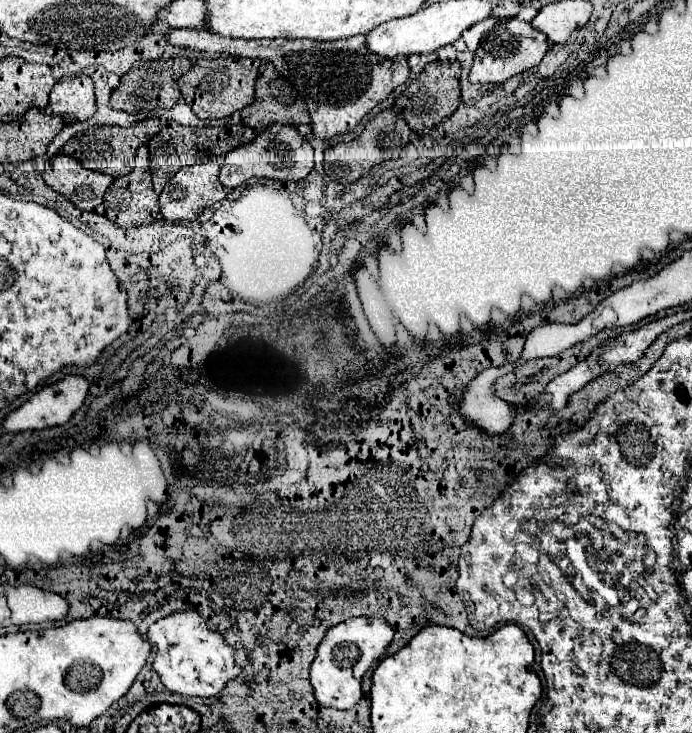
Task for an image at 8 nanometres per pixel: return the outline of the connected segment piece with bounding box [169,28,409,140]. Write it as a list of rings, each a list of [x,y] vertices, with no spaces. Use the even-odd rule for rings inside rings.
[[[181,28],[169,32],[169,42],[193,48],[201,52],[225,52],[231,56],[269,60],[275,68],[295,86],[299,96],[305,100],[311,114],[311,128],[315,138],[329,140],[337,134],[355,130],[365,114],[369,114],[381,100],[385,100],[397,86],[409,78],[407,58],[379,60],[367,52],[363,36],[347,40],[319,42],[319,40],[231,40],[227,36],[215,36],[207,28]]]

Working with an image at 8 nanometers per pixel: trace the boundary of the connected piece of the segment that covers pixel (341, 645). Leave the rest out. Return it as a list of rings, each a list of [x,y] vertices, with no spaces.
[[[349,618],[333,626],[317,648],[317,656],[311,662],[311,686],[315,700],[321,706],[335,710],[349,710],[361,700],[363,674],[381,658],[393,640],[393,630],[383,618]]]

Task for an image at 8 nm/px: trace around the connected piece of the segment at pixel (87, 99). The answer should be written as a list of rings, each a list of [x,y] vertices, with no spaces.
[[[73,76],[73,78],[61,78],[51,90],[49,104],[53,108],[53,114],[65,116],[65,120],[87,120],[95,114],[95,82],[91,76]]]

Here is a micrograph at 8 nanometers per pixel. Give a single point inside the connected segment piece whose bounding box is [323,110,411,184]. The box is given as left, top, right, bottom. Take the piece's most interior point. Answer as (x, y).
(384, 135)

